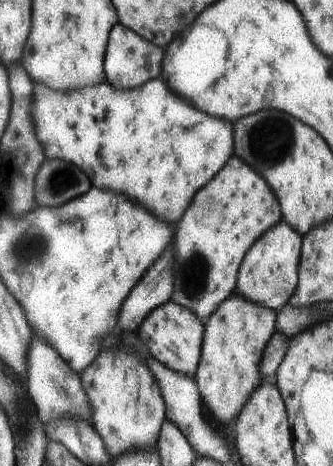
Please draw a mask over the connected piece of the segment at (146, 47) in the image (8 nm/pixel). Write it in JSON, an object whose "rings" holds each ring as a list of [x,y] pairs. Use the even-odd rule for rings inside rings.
{"rings":[[[120,22],[110,30],[109,40],[104,55],[104,75],[106,82],[118,89],[130,89],[130,87],[140,87],[148,79],[156,79],[162,73],[162,61],[164,61],[165,49],[158,47],[150,41],[146,41],[135,31],[124,27]]]}

